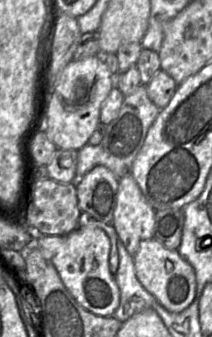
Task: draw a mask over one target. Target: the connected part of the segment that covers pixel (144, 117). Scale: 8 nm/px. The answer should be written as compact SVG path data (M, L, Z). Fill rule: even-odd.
M141 84L133 93L124 96L117 117L106 126L106 134L98 145L85 145L78 151L77 178L84 176L96 166L105 166L121 179L130 169L141 150L147 132L158 116L160 109L149 99L146 85Z

